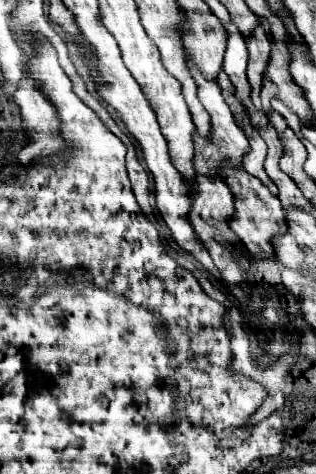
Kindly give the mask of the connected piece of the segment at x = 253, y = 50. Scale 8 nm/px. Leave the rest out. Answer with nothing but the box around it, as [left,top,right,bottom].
[246,24,270,108]

